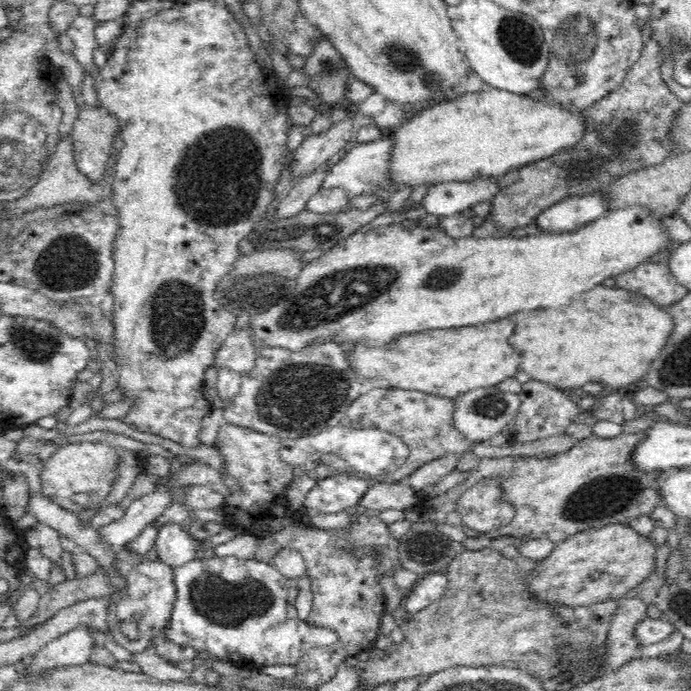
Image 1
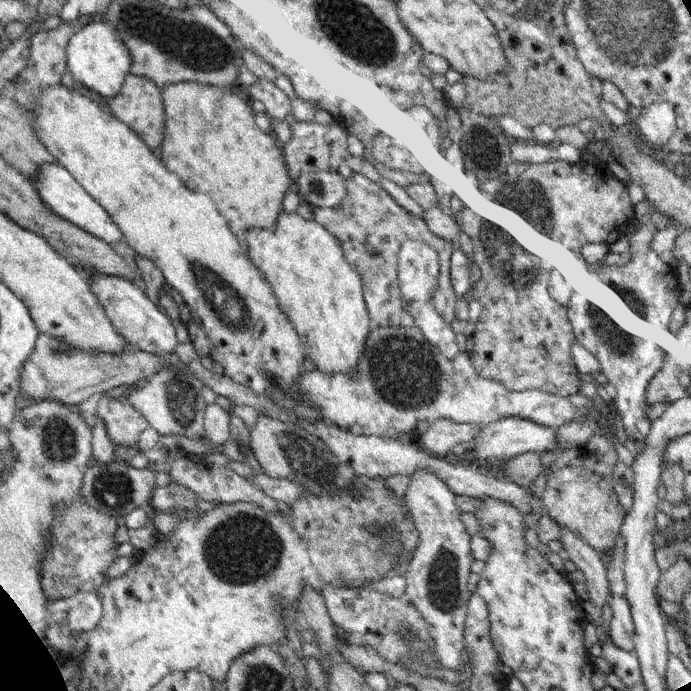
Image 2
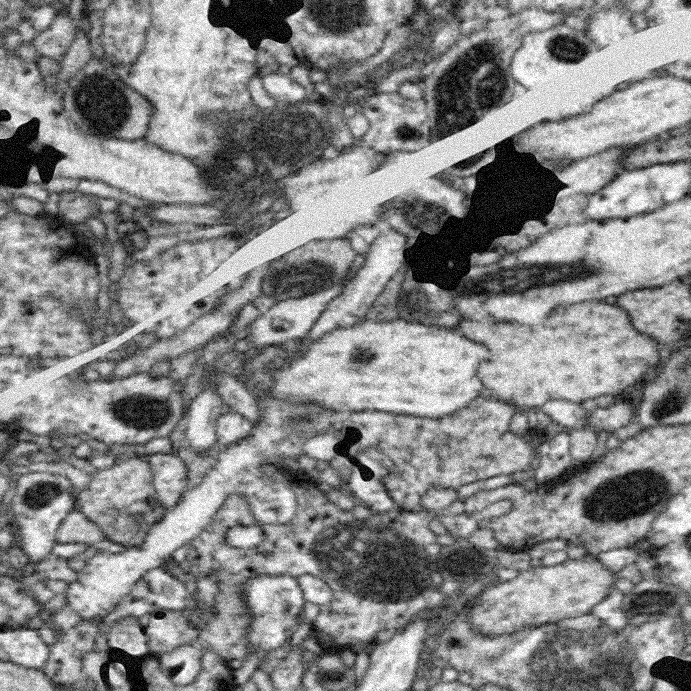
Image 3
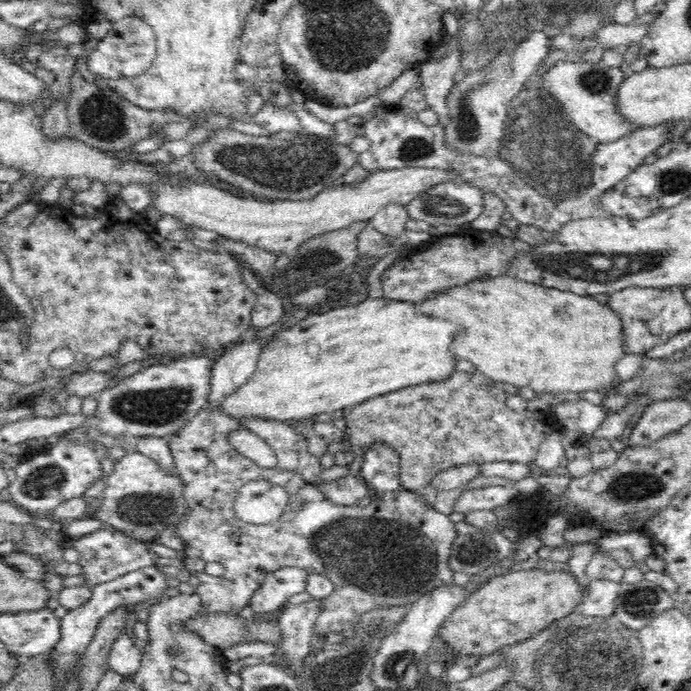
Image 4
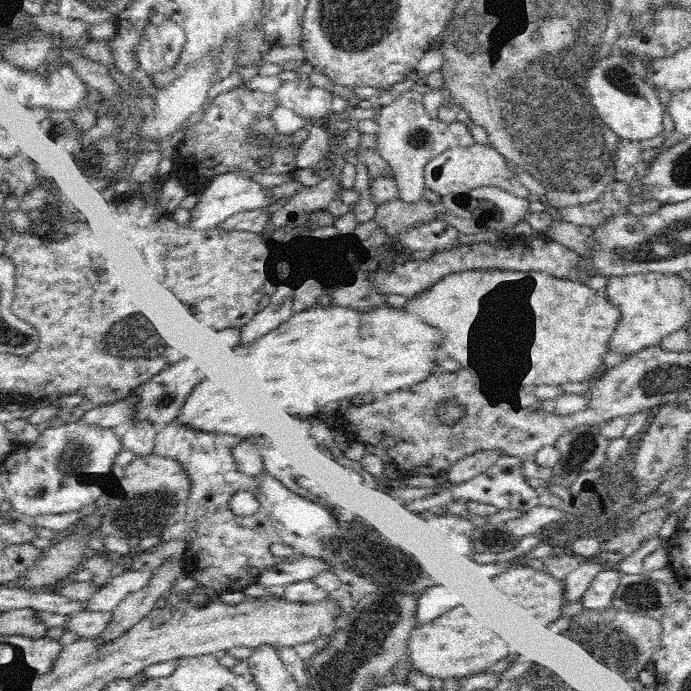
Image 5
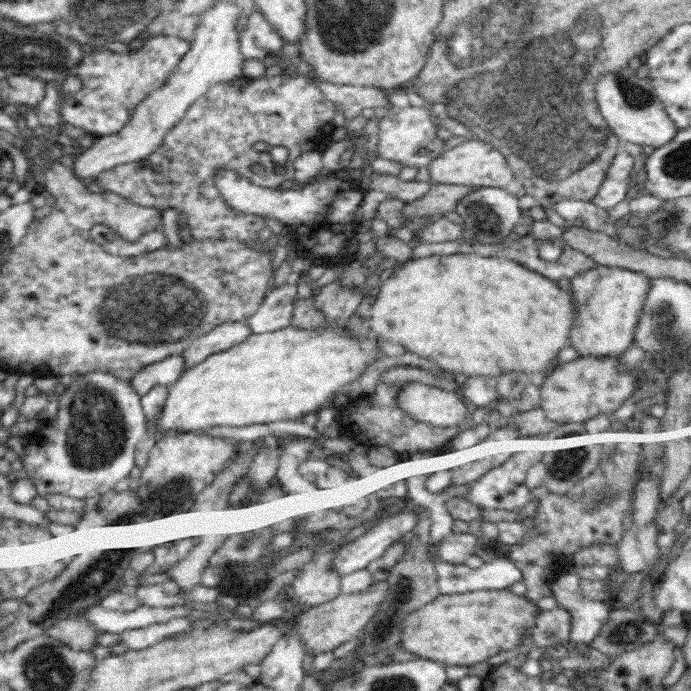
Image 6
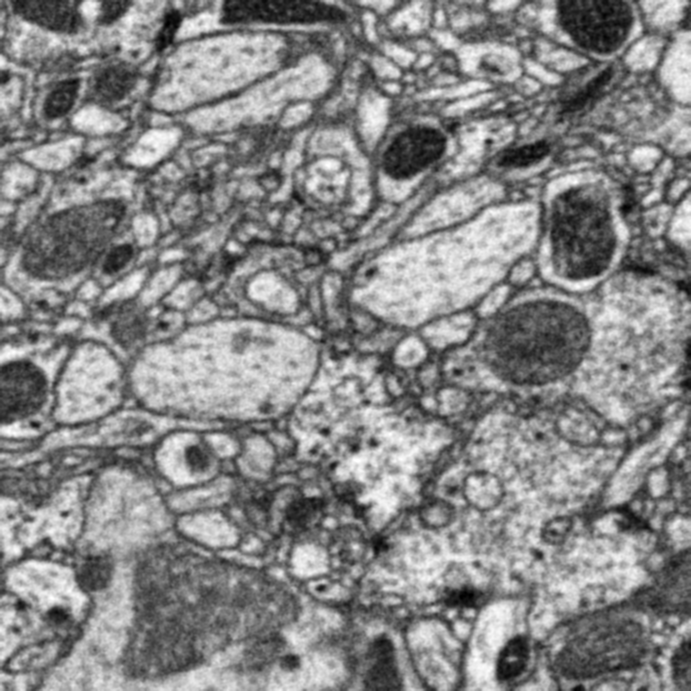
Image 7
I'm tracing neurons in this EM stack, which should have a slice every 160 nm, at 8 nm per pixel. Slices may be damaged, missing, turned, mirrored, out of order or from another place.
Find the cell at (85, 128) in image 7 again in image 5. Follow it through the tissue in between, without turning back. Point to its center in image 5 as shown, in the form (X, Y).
(599, 597)

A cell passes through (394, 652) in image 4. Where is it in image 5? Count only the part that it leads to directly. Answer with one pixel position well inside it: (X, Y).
(436, 601)

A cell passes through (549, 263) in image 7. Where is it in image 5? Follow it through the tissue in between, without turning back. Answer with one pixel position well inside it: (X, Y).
(67, 468)

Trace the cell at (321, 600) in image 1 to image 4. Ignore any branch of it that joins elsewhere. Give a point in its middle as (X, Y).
(393, 552)

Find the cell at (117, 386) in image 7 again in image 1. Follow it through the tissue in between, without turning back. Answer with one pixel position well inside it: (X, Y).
(656, 281)

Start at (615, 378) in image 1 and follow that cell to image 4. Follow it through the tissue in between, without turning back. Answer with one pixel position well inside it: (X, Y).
(517, 332)

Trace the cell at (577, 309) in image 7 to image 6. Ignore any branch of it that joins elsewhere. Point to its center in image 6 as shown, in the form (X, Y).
(63, 305)

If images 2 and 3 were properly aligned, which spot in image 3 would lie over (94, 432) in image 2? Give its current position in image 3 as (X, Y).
(393, 84)

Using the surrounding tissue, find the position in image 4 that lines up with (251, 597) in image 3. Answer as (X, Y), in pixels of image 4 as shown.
(239, 587)

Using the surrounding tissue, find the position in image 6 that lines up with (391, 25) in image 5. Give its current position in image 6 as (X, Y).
(390, 33)

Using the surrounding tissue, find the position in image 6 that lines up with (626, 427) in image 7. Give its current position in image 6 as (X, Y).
(74, 218)

